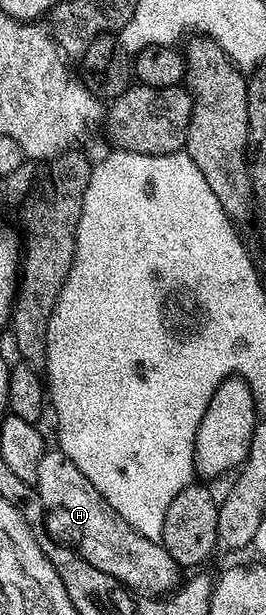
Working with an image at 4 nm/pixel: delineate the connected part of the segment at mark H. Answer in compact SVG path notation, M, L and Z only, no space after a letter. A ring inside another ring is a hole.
M52 448L52 450L48 449L43 453L37 464L33 485L43 505L45 525L52 538L62 546L68 546L75 551L93 568L113 576L118 582L122 582L127 589L136 591L143 596L163 596L174 591L180 585L181 568L168 556L162 545L159 542L150 542L149 539L142 538L125 519L119 517L107 505L106 500L101 496L101 492L97 492L97 488L93 488L93 484L89 484L89 480L85 480L85 476L77 468L77 464L70 462L62 450Z

